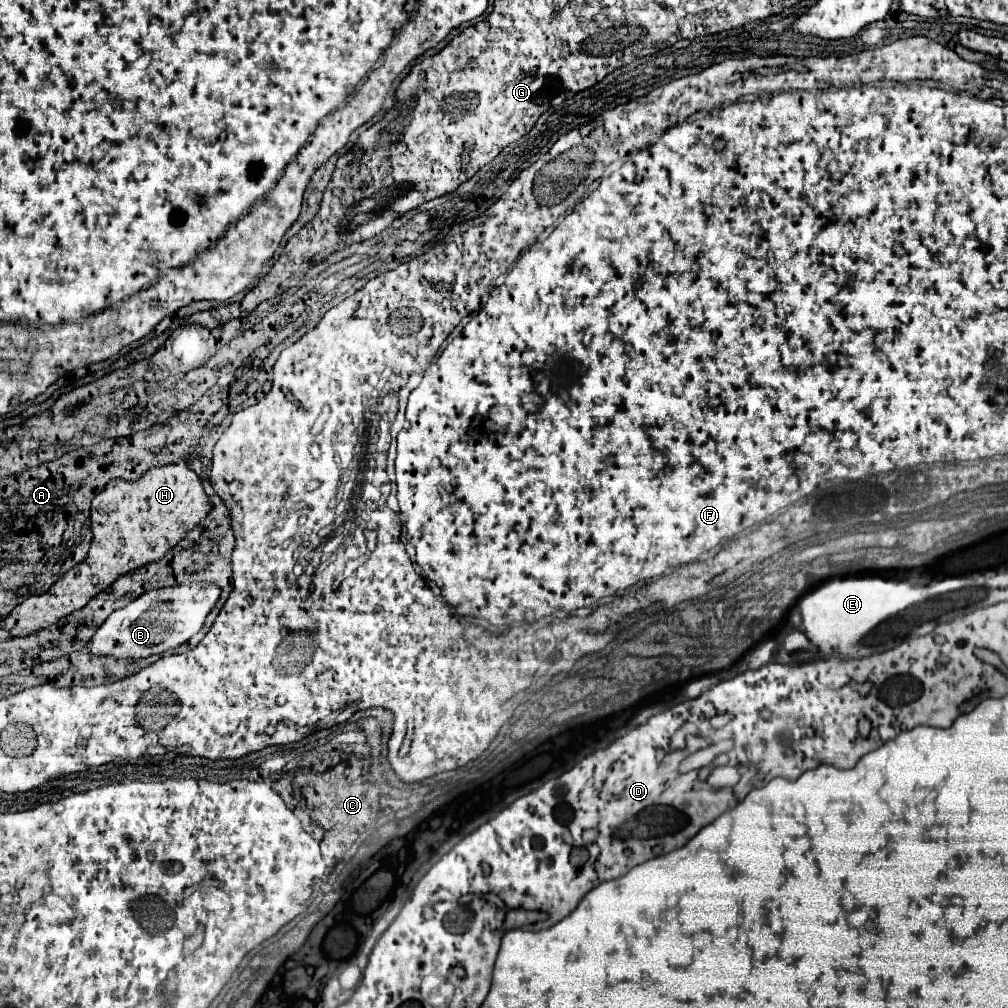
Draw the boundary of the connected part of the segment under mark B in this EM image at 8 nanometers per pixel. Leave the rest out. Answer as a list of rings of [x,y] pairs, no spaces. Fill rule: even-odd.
[[[197,583],[193,587],[165,587],[161,591],[145,591],[139,599],[123,609],[113,611],[107,621],[91,637],[89,653],[95,657],[115,659],[145,659],[171,651],[191,639],[205,623],[209,611],[215,607],[221,589],[211,583]]]

